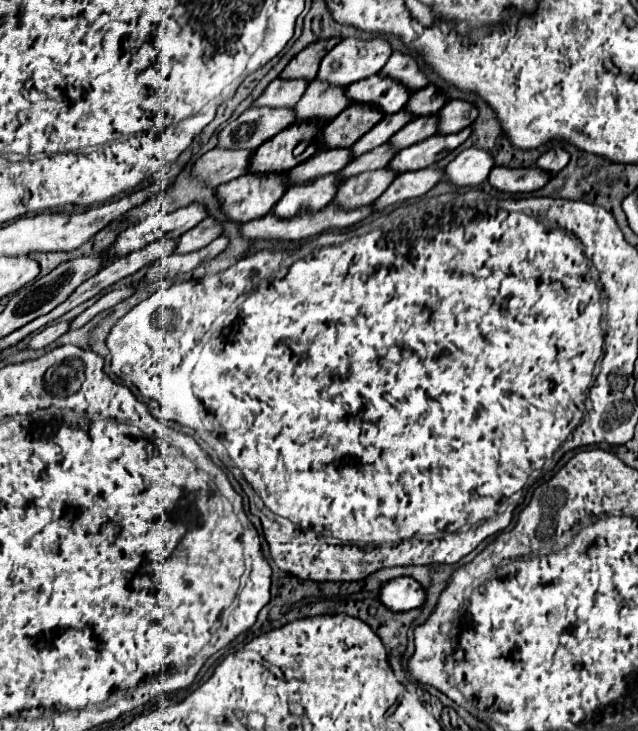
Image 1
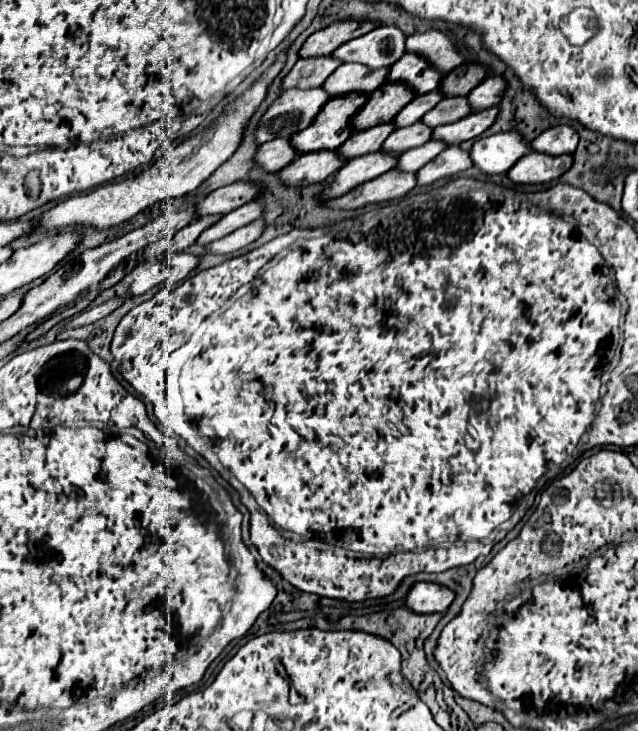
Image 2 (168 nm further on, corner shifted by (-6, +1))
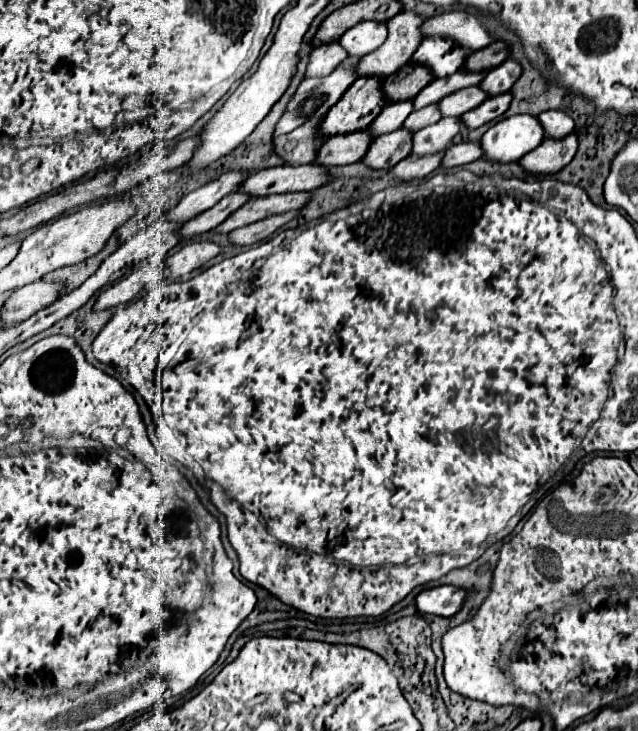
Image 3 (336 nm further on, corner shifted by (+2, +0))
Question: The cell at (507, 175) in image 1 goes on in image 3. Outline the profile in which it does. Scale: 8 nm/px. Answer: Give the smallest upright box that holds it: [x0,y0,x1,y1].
[520,134,576,176]

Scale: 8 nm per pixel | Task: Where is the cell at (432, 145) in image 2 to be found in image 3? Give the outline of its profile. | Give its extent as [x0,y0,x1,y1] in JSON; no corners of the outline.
[412,118,462,156]

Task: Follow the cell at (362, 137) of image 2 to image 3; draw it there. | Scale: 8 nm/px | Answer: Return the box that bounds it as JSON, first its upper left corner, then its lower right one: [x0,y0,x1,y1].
[366,100,412,138]

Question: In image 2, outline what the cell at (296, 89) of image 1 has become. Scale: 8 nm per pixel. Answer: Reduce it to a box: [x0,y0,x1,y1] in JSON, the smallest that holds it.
[282,55,342,91]

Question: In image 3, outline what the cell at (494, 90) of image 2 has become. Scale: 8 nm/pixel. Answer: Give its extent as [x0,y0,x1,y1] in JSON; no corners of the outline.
[480,60,520,96]

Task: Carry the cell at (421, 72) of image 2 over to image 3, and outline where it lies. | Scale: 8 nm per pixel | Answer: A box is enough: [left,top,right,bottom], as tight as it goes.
[410,38,468,78]

